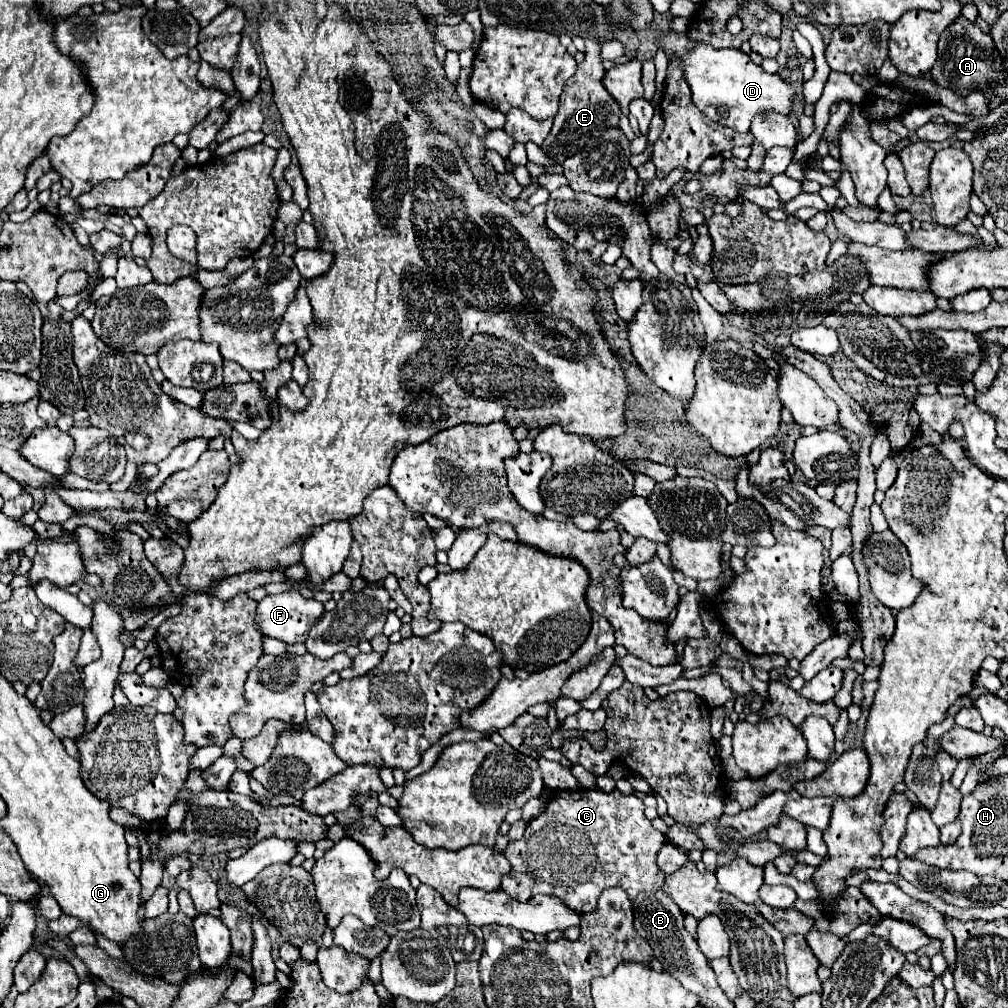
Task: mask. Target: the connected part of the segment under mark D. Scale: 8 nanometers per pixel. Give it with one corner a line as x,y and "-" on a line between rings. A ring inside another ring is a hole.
661,33
661,39
659,39
659,47
665,49
667,57
671,59
673,55
679,55
685,63
685,79
691,87
691,93
693,93
693,103
709,117
713,119
715,123
719,125
727,125
735,131
741,131
741,133
747,133
749,127
751,127
751,121
755,115
763,113
779,113
779,115
785,115
789,117
793,113
793,107
795,107
795,89
793,85
783,79
779,73
767,73
763,71
759,65
755,65
751,61
749,55
745,55
741,49
715,49
707,43
697,43
693,45
691,39
687,37
687,33

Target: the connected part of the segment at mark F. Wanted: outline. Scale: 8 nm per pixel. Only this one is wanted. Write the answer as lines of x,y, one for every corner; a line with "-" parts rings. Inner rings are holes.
291,589
259,601
257,625
265,637
275,637
285,643
305,643
311,625
323,613
323,603

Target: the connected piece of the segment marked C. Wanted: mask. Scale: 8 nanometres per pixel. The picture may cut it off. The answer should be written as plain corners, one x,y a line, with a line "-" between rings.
599,787
555,793
549,799
545,811
527,825
525,835
519,841
511,841
503,851
503,855
511,863
511,877
503,879
503,889
511,897
521,901
527,901
529,897
535,897
539,893
555,895
579,913
591,913
591,909
595,909
597,905
599,893
607,889
607,885
619,885
627,891
631,901
641,891
661,889
665,875
655,865
655,857
665,839
661,831
653,829
643,809
645,805
639,797
625,795
617,787
611,793
605,793

